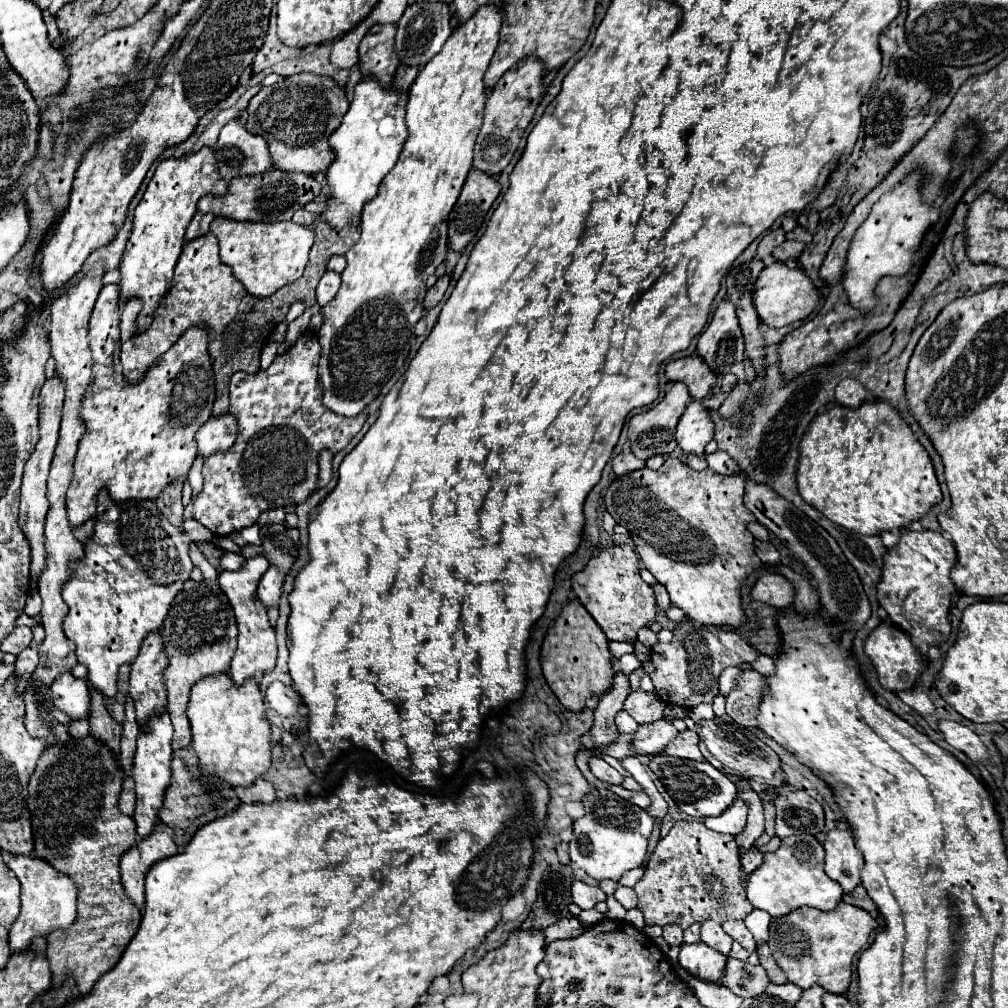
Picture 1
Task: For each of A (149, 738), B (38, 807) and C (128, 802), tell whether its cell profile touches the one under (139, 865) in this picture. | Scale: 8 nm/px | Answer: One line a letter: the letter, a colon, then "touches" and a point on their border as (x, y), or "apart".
A: touches (149, 833)
B: touches (121, 881)
C: apart

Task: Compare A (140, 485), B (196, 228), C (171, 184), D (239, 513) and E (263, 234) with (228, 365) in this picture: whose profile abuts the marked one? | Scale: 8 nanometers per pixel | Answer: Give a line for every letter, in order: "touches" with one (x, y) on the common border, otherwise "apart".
A: touches (208, 357)
B: touches (197, 237)
C: touches (160, 302)
D: touches (229, 383)
E: touches (278, 288)

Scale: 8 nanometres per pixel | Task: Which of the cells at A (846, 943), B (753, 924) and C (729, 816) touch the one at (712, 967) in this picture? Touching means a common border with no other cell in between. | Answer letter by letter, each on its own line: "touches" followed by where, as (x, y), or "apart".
A: apart
B: apart
C: apart

